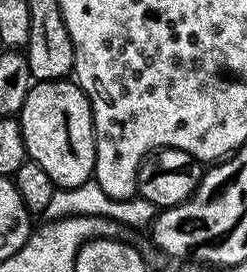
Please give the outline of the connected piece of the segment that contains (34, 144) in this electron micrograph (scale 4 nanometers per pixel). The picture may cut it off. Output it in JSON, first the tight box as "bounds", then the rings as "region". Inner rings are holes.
{"bounds":[20,81,96,189],"region":[[[35,81],[28,92],[28,100],[24,100],[20,121],[27,159],[40,164],[40,168],[52,176],[55,187],[72,189],[93,179],[96,160],[94,117],[90,101],[77,81]]]}

